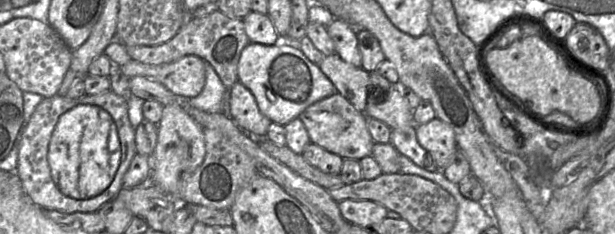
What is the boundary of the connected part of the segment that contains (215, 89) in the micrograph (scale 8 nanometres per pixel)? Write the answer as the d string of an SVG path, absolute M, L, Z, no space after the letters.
M208 62L205 65L205 75L204 88L198 96L188 99L190 105L208 113L226 113L228 89Z

